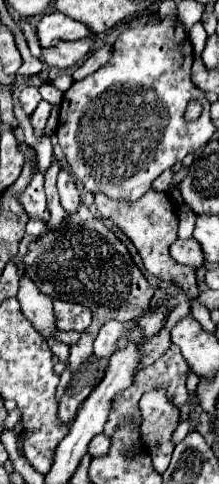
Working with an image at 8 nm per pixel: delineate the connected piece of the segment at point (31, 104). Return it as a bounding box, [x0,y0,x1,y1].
[19,85,41,115]

